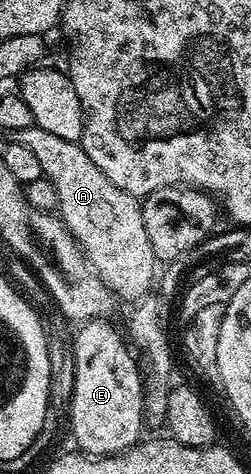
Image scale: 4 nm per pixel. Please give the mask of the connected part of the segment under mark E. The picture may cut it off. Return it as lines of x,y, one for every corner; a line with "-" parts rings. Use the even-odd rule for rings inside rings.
92,319
90,321
84,321
84,322
82,322
82,324
80,324
78,326
78,328
76,328
79,330
77,330
75,333
75,341
72,340
70,342
71,356
74,357
74,359
75,359
75,382
73,383
73,395
71,396
71,407
69,410
69,418
71,417
71,433
73,436
75,436
76,443
79,444
76,446
78,446
78,448
80,450
82,450
82,452
84,452
92,457
112,457
115,453
123,453
123,452
125,452
126,449
131,449
131,448
133,448
133,446
138,445
141,438
144,436
143,425
145,426
145,414
143,411
143,382
145,380
145,377
144,377
144,374
141,372
141,365
140,365
140,362
137,360
137,357
136,357
137,362
135,362
135,357
133,354
131,354
130,347
127,346
125,342
123,342
122,335
119,334
118,331
115,330
114,327
110,325
111,323
112,322
110,320
107,320
107,319

